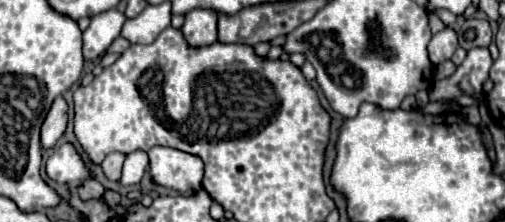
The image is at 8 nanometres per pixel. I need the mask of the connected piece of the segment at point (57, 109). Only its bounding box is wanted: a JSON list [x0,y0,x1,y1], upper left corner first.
[40,96,68,150]

